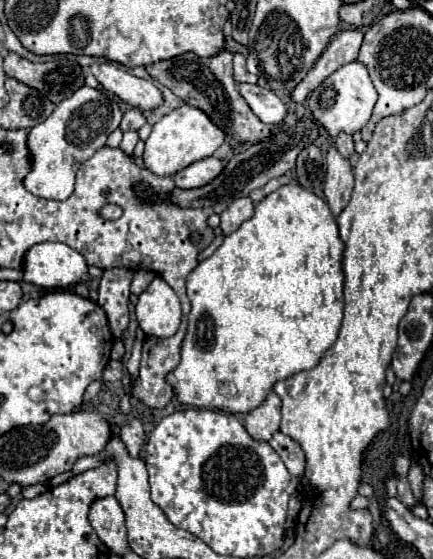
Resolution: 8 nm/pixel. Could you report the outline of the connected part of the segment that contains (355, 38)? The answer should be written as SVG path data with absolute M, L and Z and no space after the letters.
M344 30L328 44L328 48L322 52L314 68L306 74L306 78L294 88L292 100L294 102L304 102L306 96L316 90L324 78L328 78L332 72L336 72L340 66L356 60L360 44L364 40L364 34L360 30Z

